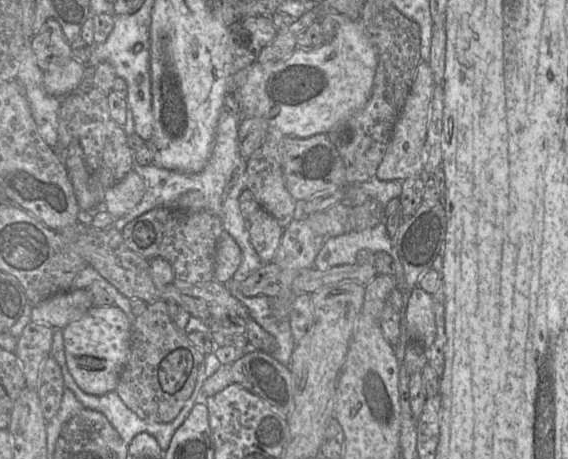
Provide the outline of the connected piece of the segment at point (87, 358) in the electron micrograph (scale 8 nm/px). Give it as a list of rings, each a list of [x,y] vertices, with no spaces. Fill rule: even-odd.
[[[94,305],[80,319],[62,329],[68,371],[85,393],[105,395],[115,391],[130,355],[131,324],[117,306]]]

